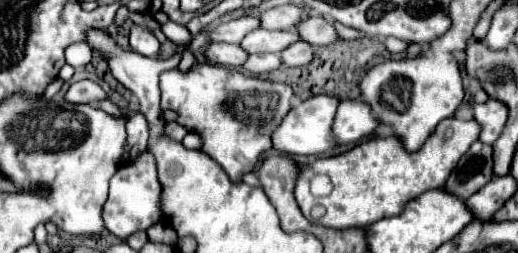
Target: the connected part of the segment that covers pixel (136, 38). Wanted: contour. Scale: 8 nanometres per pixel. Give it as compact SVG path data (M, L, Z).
M132 26L132 30L130 30L130 50L138 52L142 56L158 58L160 42L158 42L158 38L148 28Z

